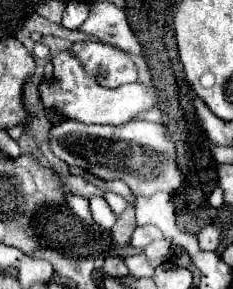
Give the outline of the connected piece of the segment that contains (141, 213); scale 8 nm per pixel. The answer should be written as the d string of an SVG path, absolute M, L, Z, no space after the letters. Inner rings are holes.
M157 192L155 195L150 196L150 197L144 197L144 196L137 196L137 204L135 208L135 219L136 219L136 224L138 226L144 226L144 225L156 225L161 231L164 233L164 237L170 240L170 242L174 245L180 246L180 244L176 244L174 240L182 234L181 230L177 227L176 224L176 211L175 211L175 206L173 199L170 194L166 192Z

